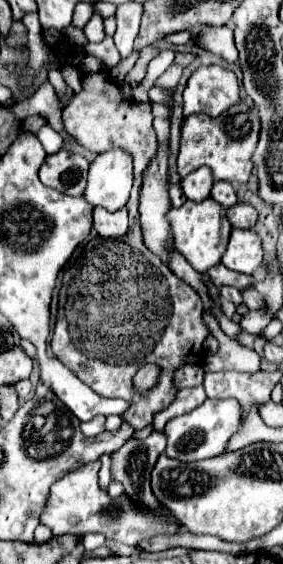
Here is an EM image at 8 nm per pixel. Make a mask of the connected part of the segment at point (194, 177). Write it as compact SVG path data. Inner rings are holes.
M199 168L191 174L187 174L185 178L181 178L181 190L185 194L187 200L193 200L193 202L201 202L209 196L211 192L211 186L213 186L213 178L211 178L211 170L207 168Z

